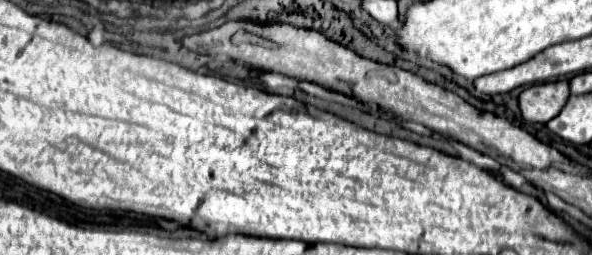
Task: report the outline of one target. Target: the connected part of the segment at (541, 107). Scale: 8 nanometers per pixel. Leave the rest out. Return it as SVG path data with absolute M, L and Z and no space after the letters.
M569 79L557 83L543 83L525 89L519 95L521 115L529 123L547 123L565 107L569 99Z

